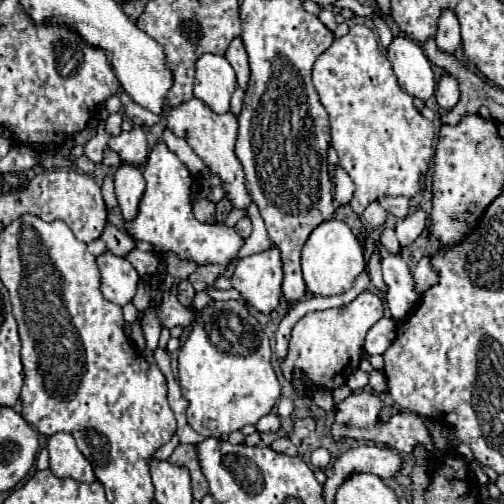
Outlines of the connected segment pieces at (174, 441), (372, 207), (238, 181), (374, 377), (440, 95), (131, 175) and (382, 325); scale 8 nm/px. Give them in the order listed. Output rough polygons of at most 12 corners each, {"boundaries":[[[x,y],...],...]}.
{"boundaries":[[[174,435],[164,447],[160,447],[150,461],[168,459],[174,447],[180,443]],[[373,202],[362,216],[370,227],[386,222],[387,212]],[[198,99],[168,115],[168,129],[184,137],[222,181],[232,207],[252,199],[234,155],[238,119],[198,113]],[[374,367],[366,369],[370,374],[368,385],[376,393],[384,393],[386,379]],[[442,77],[436,101],[444,111],[456,107],[460,89],[454,77]],[[124,163],[114,189],[126,221],[138,215],[146,181]],[[382,317],[366,335],[368,355],[382,355],[396,337],[396,323]]]}

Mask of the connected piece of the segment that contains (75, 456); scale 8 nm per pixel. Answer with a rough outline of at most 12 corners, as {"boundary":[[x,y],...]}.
{"boundary":[[70,433],[48,439],[50,471],[94,483],[90,461]]}

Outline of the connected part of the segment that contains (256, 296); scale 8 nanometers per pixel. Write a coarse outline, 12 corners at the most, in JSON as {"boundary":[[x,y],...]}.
{"boundary":[[276,247],[238,261],[232,287],[270,315],[282,295]]}

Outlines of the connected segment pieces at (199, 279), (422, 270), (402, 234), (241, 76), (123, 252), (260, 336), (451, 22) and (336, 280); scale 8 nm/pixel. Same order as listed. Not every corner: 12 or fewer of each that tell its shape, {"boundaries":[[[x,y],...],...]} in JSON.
{"boundaries":[[[200,265],[188,279],[196,291],[214,285],[228,265]],[[430,255],[414,269],[416,289],[428,291],[438,283],[438,271],[430,267]],[[410,211],[396,223],[402,249],[410,247],[426,227],[424,211]],[[240,37],[230,41],[224,57],[236,71],[238,85],[250,79],[248,55]],[[110,223],[102,233],[110,253],[124,257],[134,249],[134,239]],[[210,301],[178,355],[188,423],[256,425],[280,397],[246,303]],[[452,11],[438,21],[436,43],[454,55],[460,25]],[[324,221],[302,247],[306,289],[342,295],[366,269],[342,221]]]}

